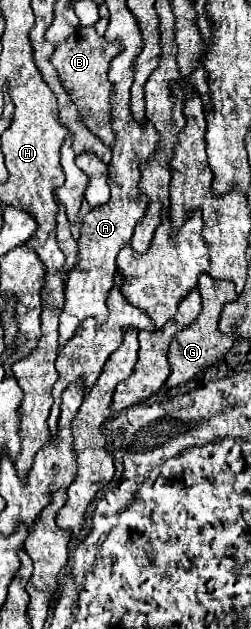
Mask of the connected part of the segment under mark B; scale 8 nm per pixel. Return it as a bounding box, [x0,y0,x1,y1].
[52,27,120,147]

